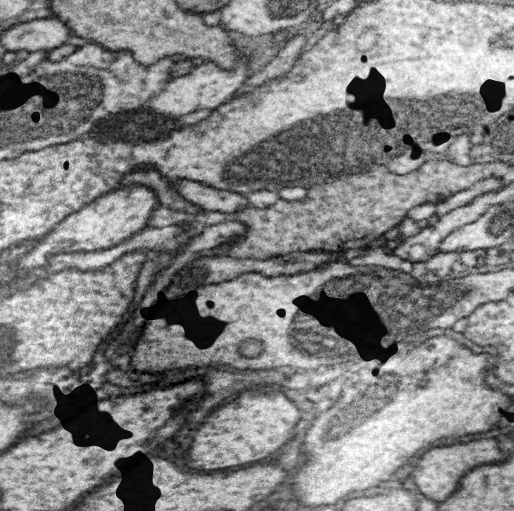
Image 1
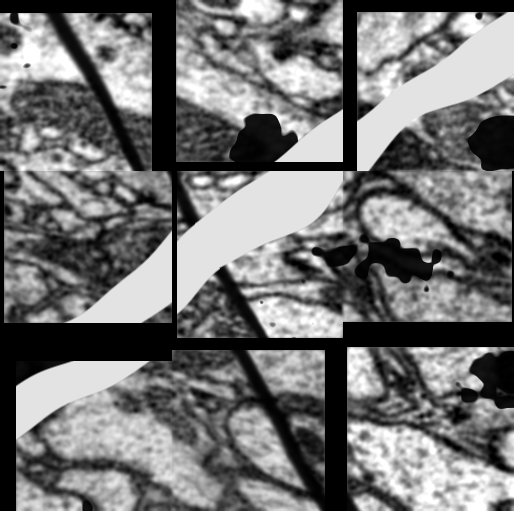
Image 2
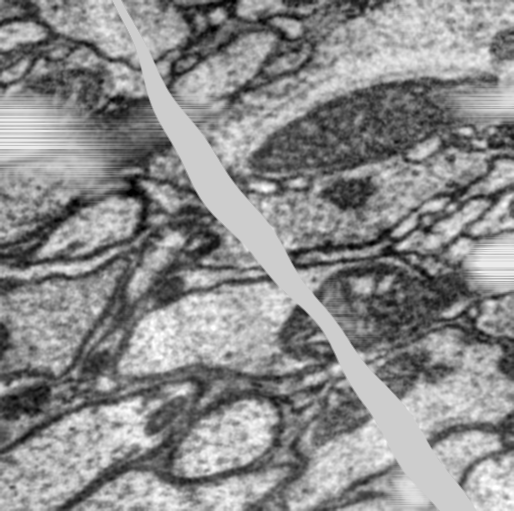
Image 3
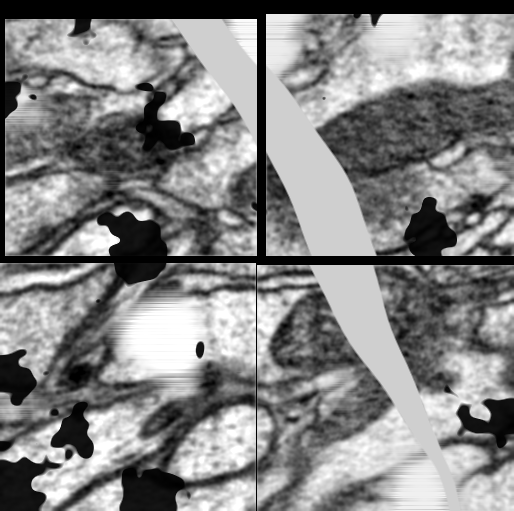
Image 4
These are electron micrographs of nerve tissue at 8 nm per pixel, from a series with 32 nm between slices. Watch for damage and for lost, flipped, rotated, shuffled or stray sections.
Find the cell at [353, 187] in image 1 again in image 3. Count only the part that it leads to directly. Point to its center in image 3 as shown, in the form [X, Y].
[293, 221]

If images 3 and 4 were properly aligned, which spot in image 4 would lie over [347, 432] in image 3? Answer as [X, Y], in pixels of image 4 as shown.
[343, 440]

